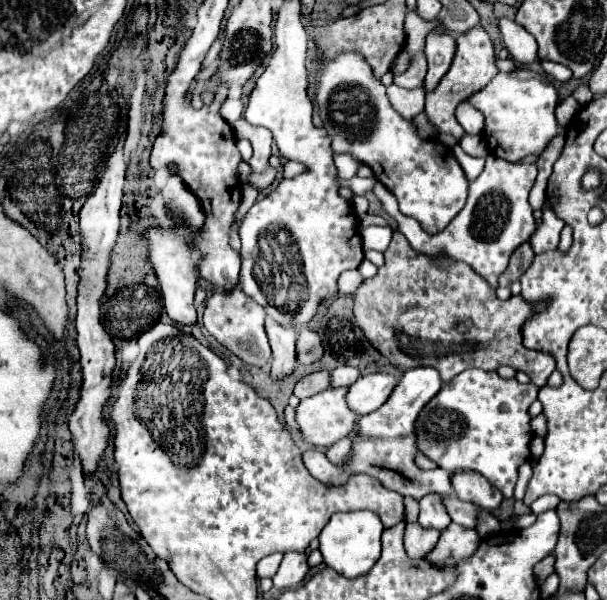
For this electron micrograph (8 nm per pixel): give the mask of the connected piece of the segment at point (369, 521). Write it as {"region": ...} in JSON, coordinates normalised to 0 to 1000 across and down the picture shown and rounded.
{"region":[[[613,852],[550,855],[524,895],[534,938],[567,962],[593,962],[593,958],[606,955],[626,928],[629,885],[633,885],[633,878],[629,878],[623,858]]]}

